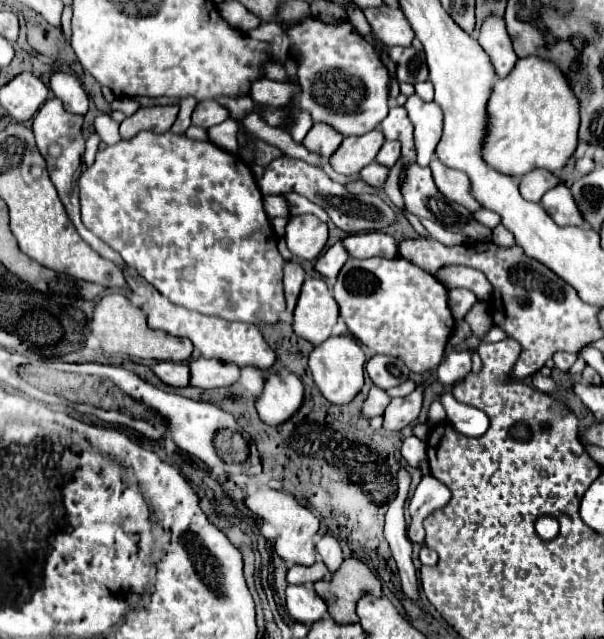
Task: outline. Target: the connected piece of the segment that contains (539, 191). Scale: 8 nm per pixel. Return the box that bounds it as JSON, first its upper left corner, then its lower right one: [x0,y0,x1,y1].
[517,171,559,203]

